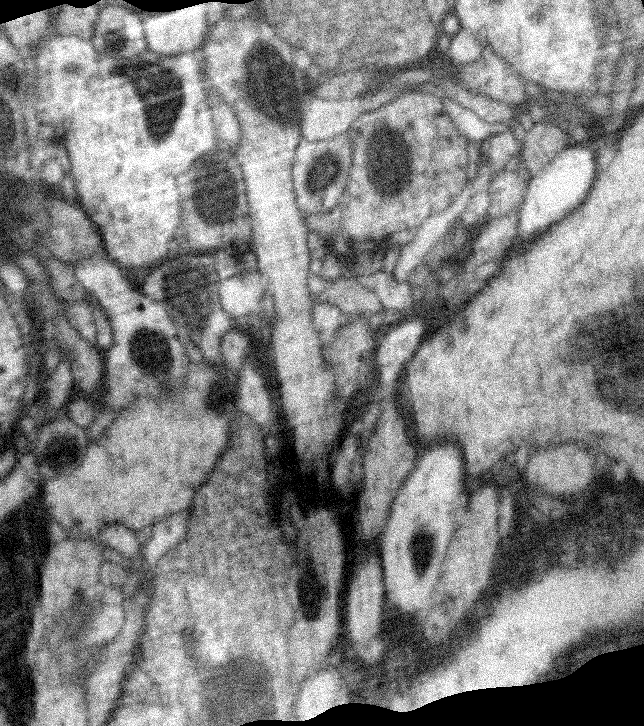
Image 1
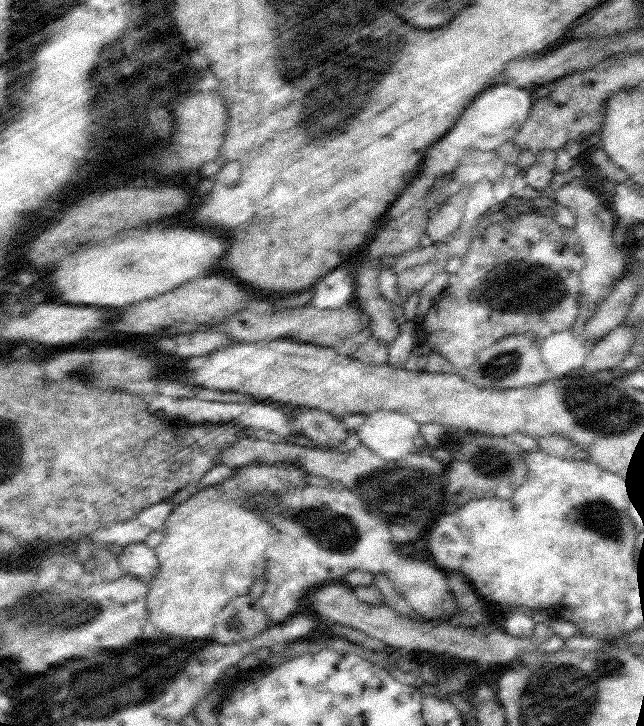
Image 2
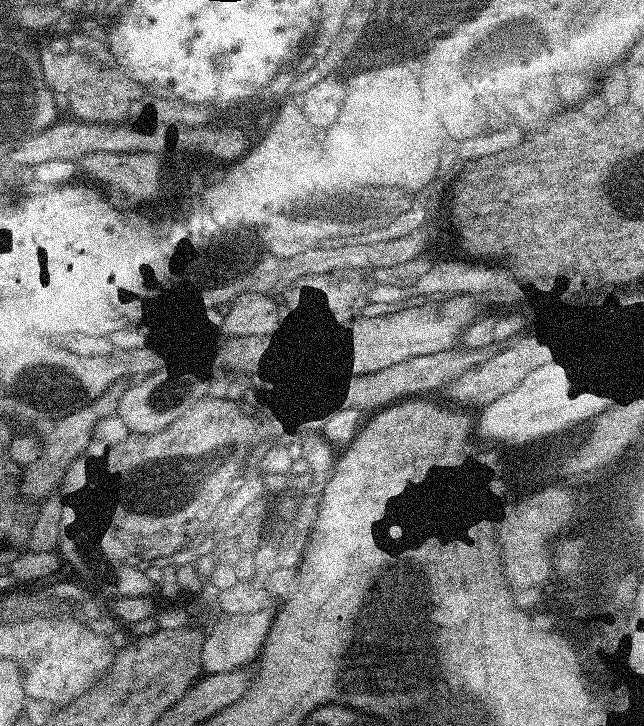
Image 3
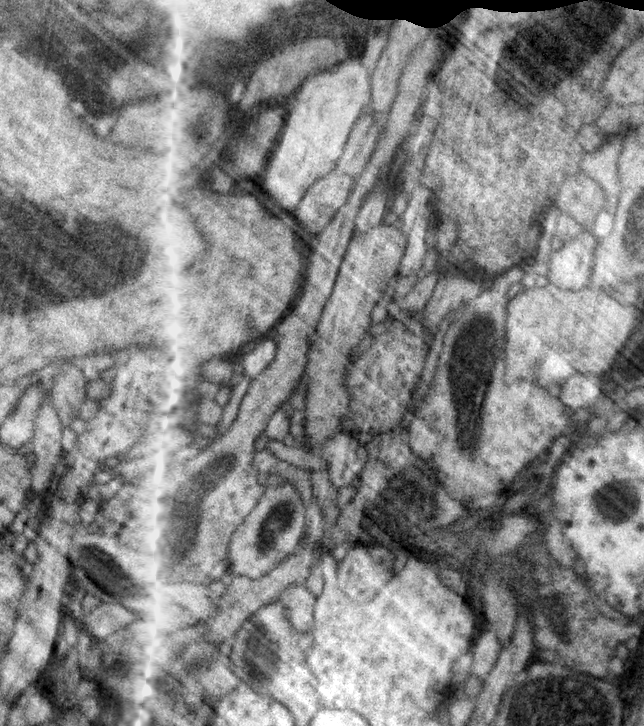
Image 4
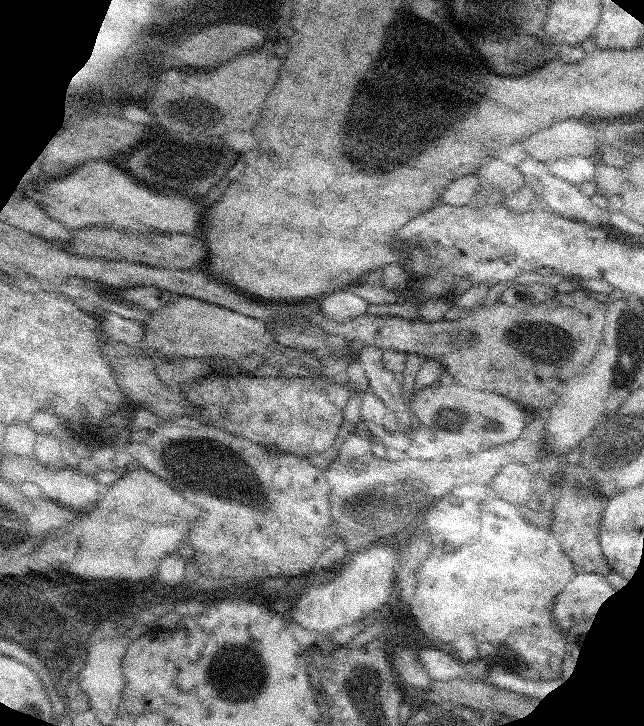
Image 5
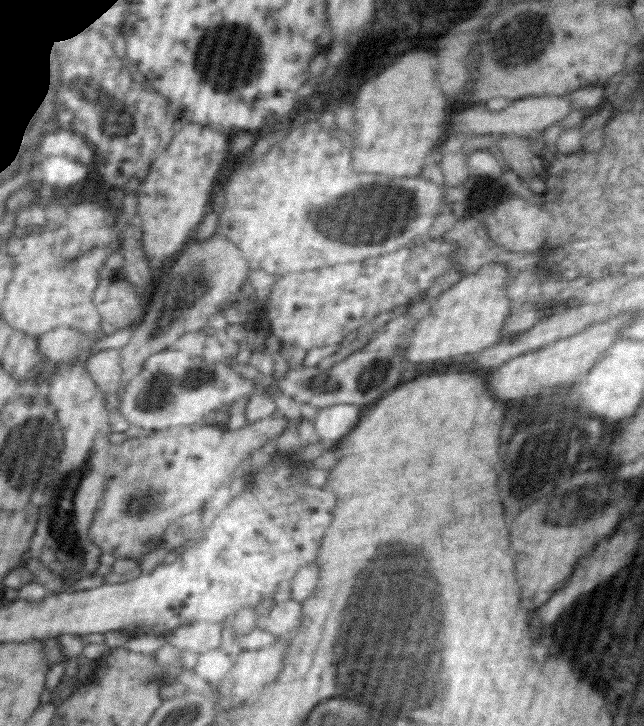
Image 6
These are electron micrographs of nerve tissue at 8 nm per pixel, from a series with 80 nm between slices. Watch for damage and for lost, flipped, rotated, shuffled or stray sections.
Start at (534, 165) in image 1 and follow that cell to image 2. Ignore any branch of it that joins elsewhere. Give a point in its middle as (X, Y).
(574, 109)

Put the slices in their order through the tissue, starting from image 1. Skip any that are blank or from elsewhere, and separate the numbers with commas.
1, 2, 3, 4, 5, 6

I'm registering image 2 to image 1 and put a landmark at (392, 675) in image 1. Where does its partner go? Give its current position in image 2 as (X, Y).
(9, 298)

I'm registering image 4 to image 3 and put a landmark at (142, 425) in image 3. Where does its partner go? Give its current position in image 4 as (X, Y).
(233, 557)

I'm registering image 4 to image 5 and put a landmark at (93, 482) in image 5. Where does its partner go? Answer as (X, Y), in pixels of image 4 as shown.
(556, 271)

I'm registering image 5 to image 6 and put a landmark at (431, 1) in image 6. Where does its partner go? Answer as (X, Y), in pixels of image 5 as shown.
(37, 611)

